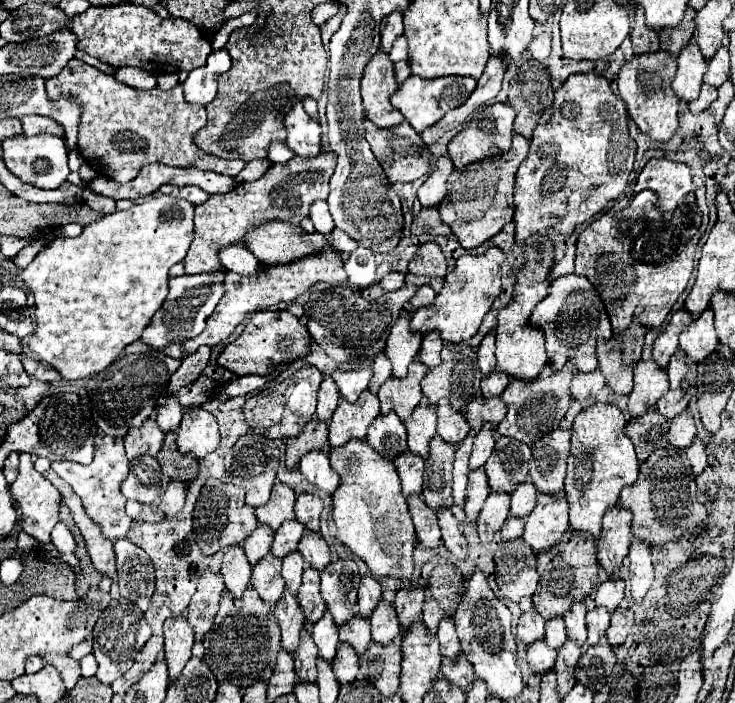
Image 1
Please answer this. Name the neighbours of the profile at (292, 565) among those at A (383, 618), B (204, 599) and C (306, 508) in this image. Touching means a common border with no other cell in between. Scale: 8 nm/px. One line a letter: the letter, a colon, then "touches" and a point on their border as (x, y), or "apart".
A: apart
B: apart
C: apart

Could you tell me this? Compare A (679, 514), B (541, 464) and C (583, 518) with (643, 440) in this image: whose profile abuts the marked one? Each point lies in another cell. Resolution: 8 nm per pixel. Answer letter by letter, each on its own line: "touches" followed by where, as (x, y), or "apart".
A: touches (652, 452)
B: apart
C: touches (631, 440)

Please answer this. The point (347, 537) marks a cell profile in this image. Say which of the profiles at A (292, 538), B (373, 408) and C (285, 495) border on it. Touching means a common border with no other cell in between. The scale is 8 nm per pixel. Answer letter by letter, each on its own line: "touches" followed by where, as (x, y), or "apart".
A: apart
B: touches (347, 442)
C: apart

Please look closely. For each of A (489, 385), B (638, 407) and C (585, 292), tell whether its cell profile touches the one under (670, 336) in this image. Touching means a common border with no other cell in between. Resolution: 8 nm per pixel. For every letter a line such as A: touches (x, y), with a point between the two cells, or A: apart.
A: apart
B: touches (658, 363)
C: apart

